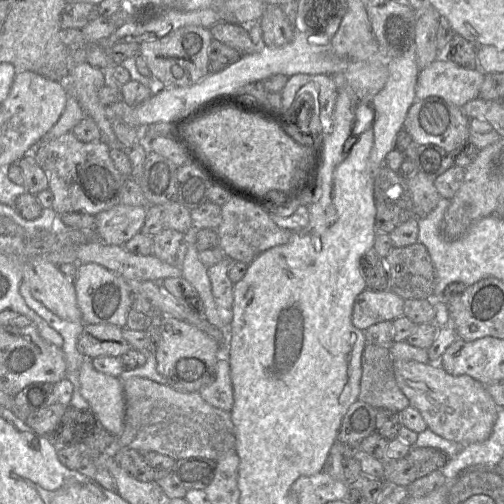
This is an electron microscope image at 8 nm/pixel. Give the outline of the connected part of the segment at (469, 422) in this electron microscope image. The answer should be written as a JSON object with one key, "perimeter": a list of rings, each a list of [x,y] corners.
{"perimeter":[[[395,359],[393,367],[397,385],[408,398],[409,406],[421,413],[432,432],[464,445],[482,442],[490,437],[499,407],[484,384],[469,375],[451,375],[438,363]]]}

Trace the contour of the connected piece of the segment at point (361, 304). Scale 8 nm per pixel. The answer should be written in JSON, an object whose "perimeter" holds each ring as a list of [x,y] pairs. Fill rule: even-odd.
{"perimeter":[[[365,289],[355,299],[352,323],[359,330],[365,331],[376,323],[394,321],[404,315],[404,301],[391,290]]]}

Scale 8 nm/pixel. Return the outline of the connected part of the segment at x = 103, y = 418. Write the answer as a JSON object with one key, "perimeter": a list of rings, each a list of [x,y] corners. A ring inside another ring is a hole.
{"perimeter":[[[85,358],[79,369],[80,394],[88,402],[101,425],[112,435],[119,437],[124,429],[125,396],[122,380],[94,369],[93,358]]]}

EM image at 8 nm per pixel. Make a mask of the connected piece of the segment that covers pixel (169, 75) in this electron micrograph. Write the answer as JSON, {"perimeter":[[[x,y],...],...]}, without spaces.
{"perimeter":[[[184,26],[167,36],[139,44],[139,54],[146,61],[155,87],[187,87],[209,74],[209,48],[212,37],[209,29]]]}

